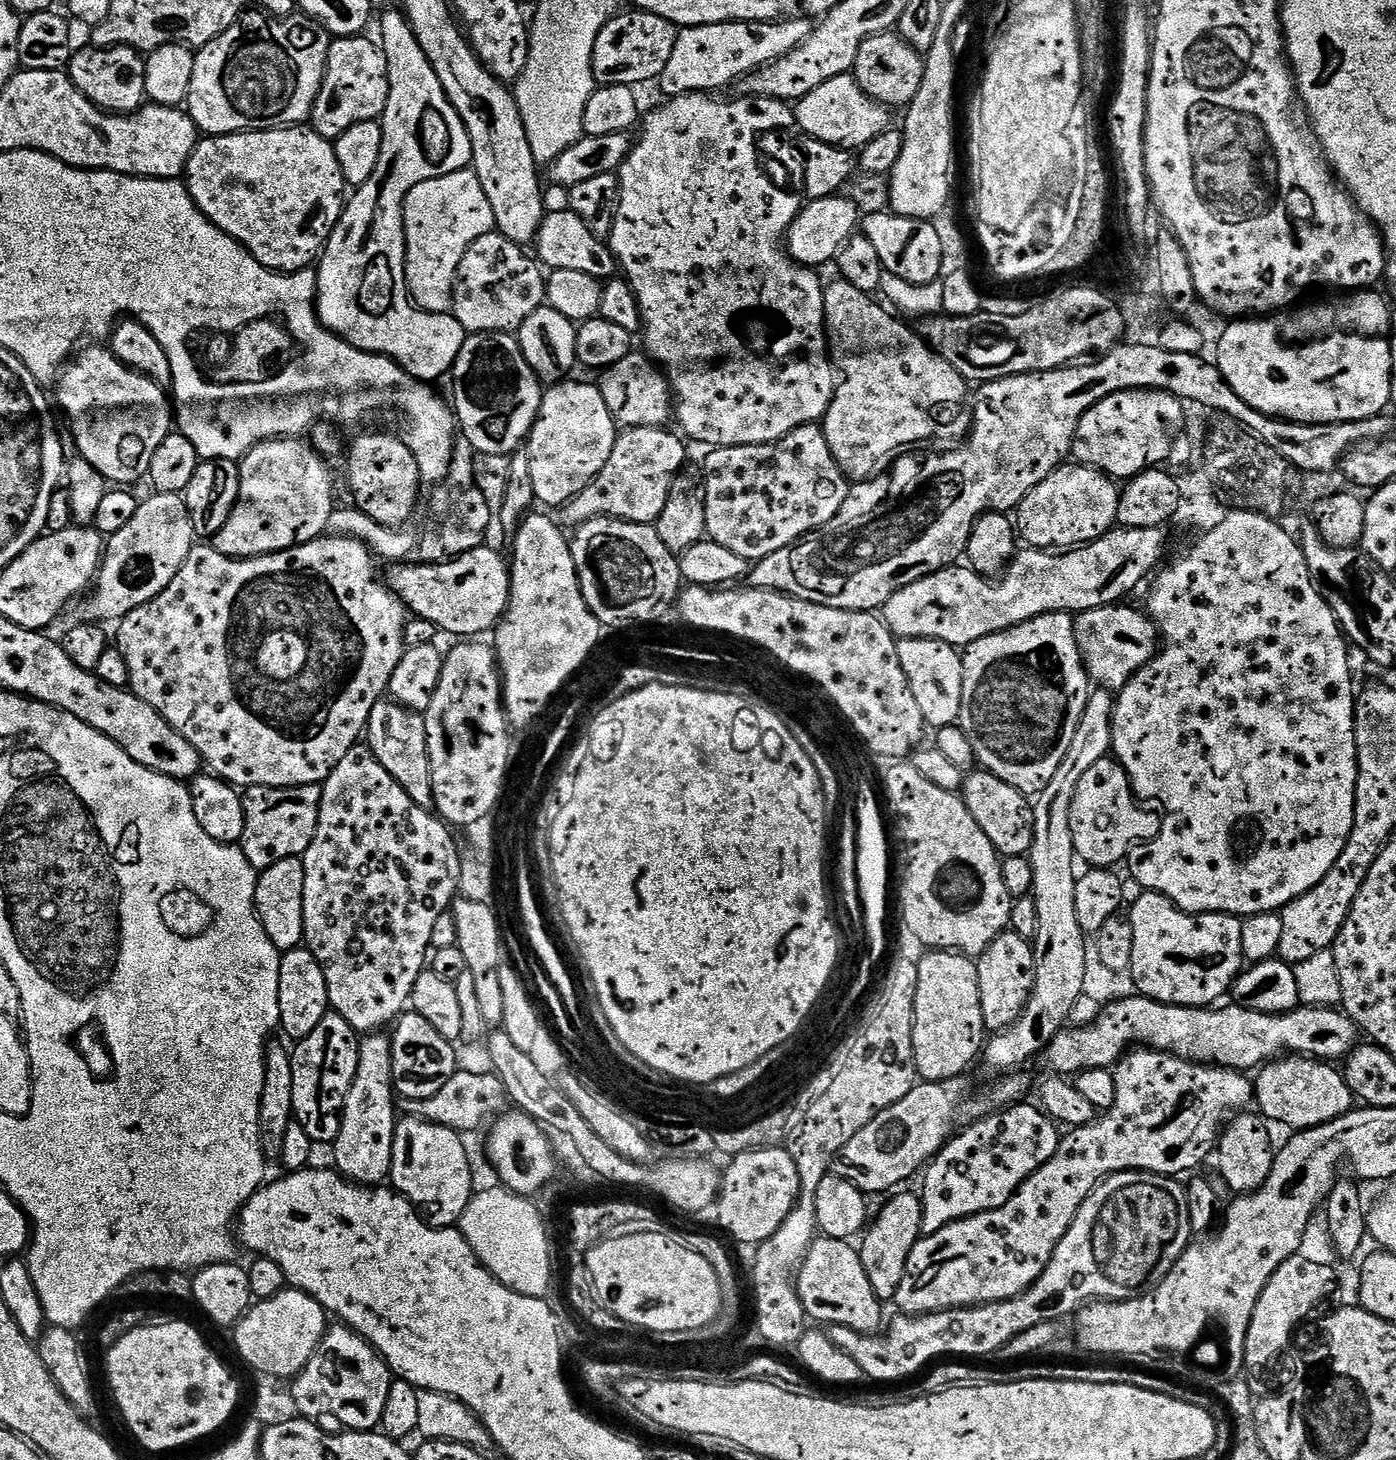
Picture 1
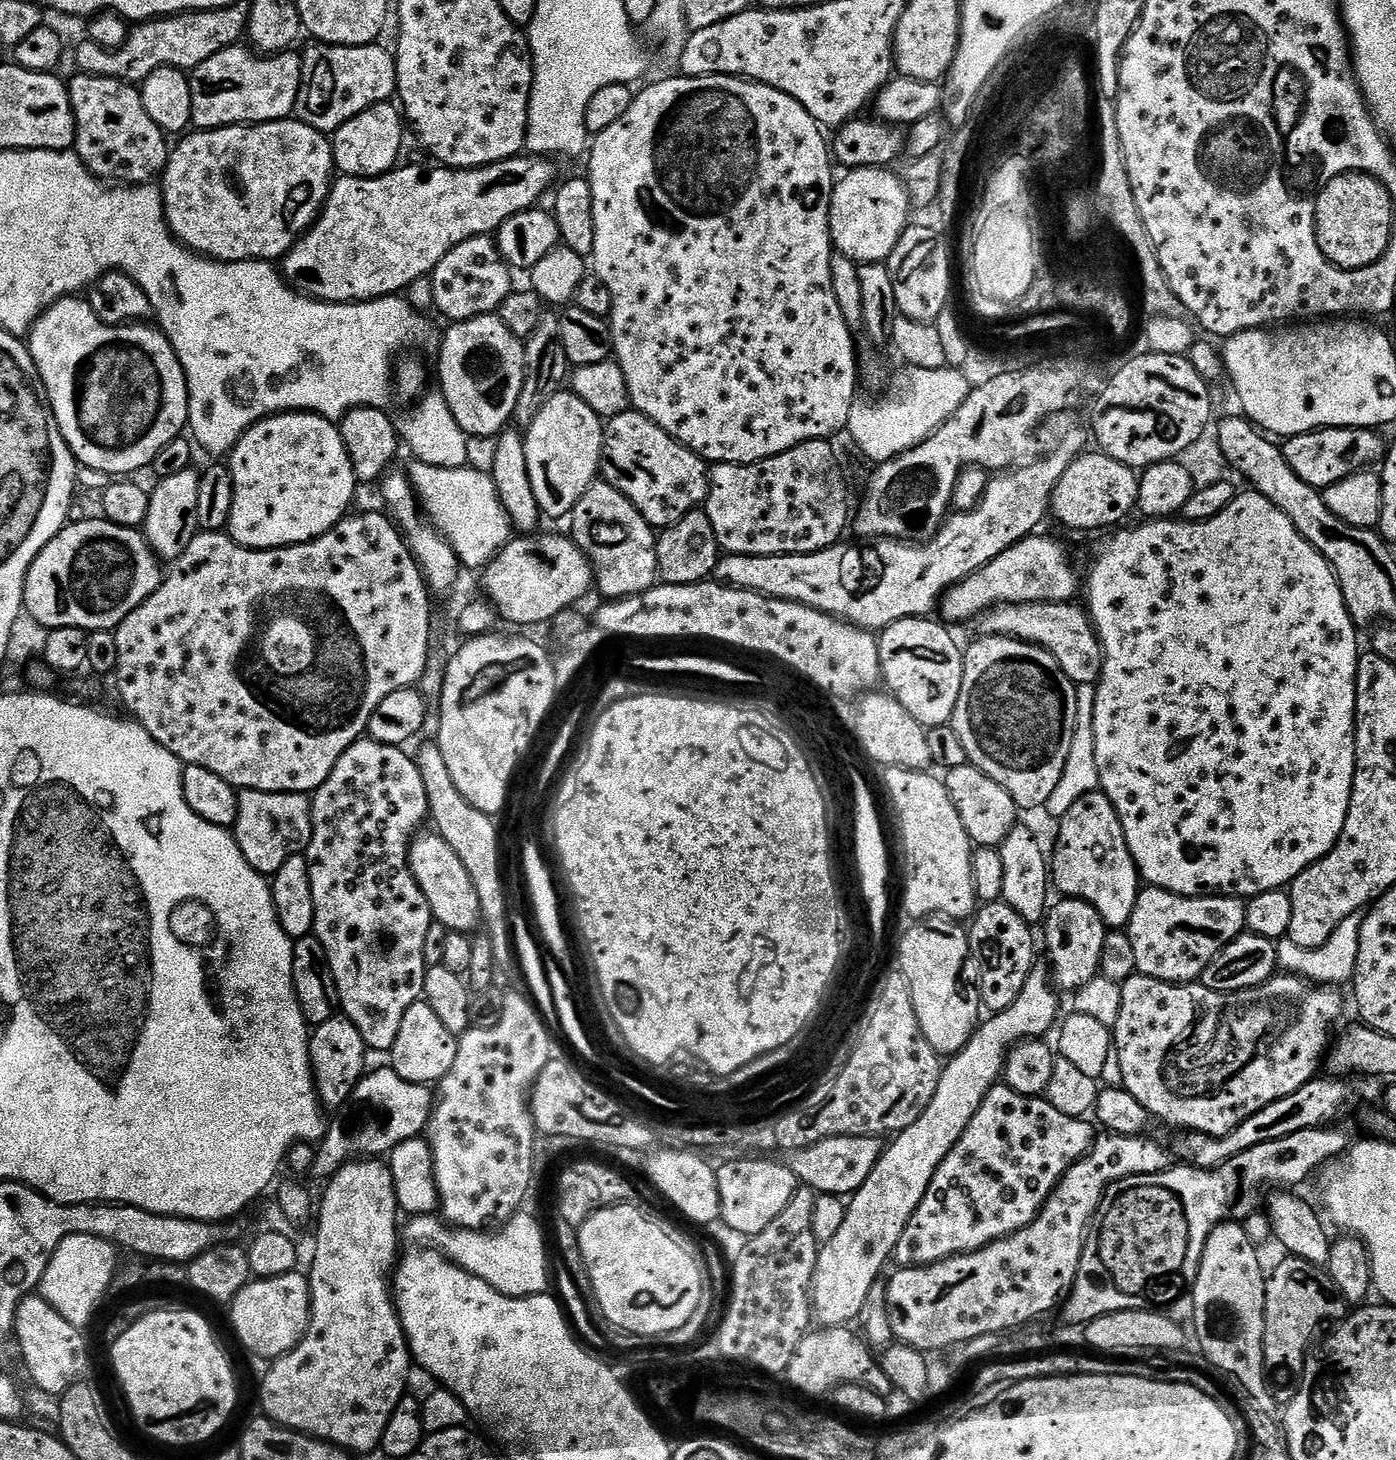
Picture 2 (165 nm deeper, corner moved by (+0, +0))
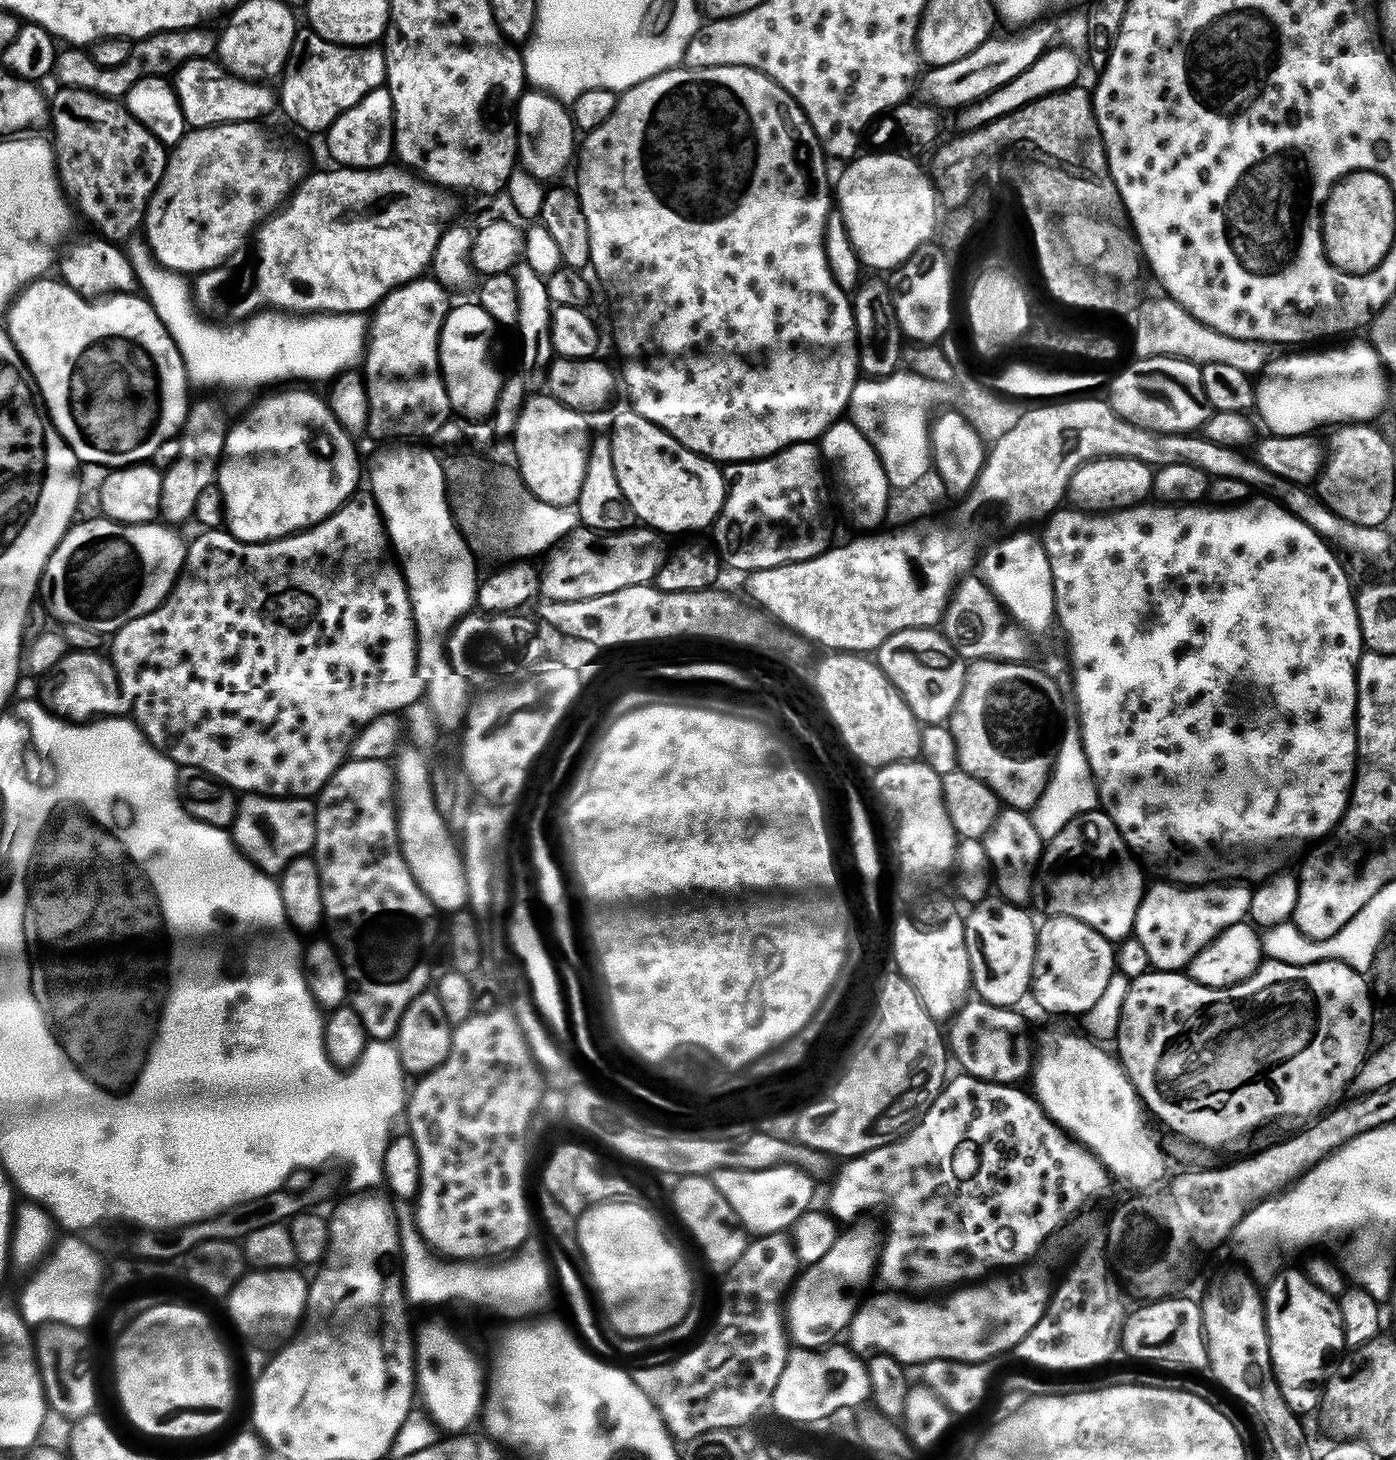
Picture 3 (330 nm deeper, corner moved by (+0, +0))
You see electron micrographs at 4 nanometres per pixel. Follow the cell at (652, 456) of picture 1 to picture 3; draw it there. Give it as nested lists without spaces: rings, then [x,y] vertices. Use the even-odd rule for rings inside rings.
[[[629,414],[616,420],[616,432],[611,435],[614,450],[614,466],[618,470],[618,482],[622,482],[622,492],[626,494],[626,502],[632,508],[637,521],[665,537],[680,536],[683,532],[704,532],[715,525],[728,501],[730,484],[724,481],[725,469],[715,460],[707,460],[704,456],[686,450],[666,430],[654,426],[654,422],[646,422],[646,418]]]

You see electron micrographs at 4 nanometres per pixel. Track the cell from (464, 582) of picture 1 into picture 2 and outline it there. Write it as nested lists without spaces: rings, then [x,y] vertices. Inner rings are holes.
[[[524,534],[512,538],[482,569],[484,592],[501,621],[529,626],[548,624],[594,588],[594,573],[584,551],[567,535]]]

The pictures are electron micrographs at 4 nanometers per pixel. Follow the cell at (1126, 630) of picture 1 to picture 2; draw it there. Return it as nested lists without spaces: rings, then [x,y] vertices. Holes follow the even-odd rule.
[[[1034,602],[1033,604],[1002,604],[988,609],[979,617],[980,636],[1014,636],[1027,644],[1046,648],[1062,666],[1064,673],[1076,683],[1096,684],[1104,669],[1104,648],[1092,627],[1092,617],[1079,603]]]

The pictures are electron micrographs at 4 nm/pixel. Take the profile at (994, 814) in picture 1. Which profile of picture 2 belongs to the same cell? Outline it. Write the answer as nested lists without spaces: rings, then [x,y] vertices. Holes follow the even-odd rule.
[[[970,763],[947,769],[942,779],[950,794],[950,802],[954,802],[954,810],[958,810],[958,818],[962,818],[962,826],[966,826],[966,834],[972,839],[973,845],[999,848],[1010,830],[1018,824],[1018,809],[1011,794],[1002,786],[998,786],[994,778],[990,778]]]

